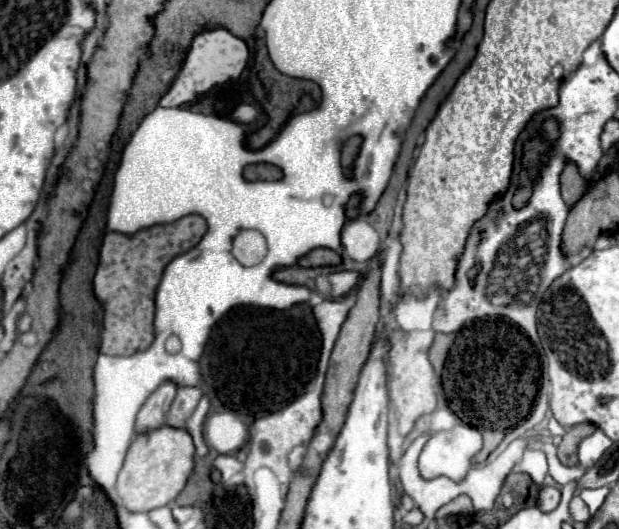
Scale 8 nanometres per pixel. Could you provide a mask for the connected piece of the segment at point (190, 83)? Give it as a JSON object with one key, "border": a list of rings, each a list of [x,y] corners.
{"border":[[[218,27],[218,29],[206,31],[206,33],[198,33],[198,37],[194,37],[194,41],[192,41],[186,61],[182,63],[178,77],[170,85],[168,93],[160,99],[160,105],[162,107],[180,107],[184,103],[190,103],[196,95],[210,91],[214,85],[240,77],[240,73],[246,67],[246,61],[248,61],[246,43],[242,39],[234,37],[232,33],[228,33],[226,29]]]}

